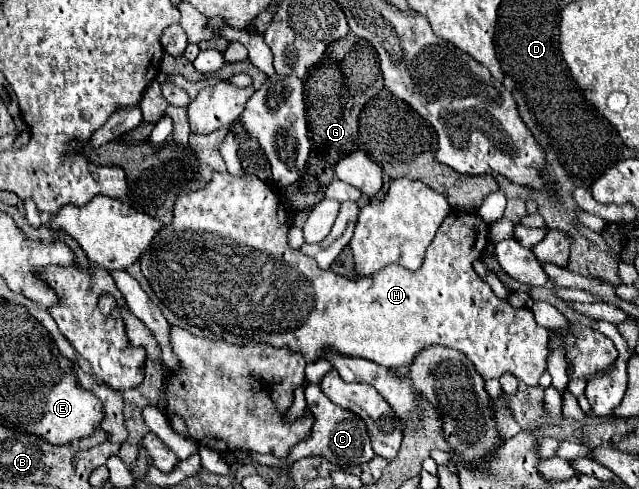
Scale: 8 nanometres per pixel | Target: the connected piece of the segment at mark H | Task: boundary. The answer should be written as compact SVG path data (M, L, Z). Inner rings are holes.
M214 173L212 183L208 183L204 189L200 191L192 191L186 195L180 195L176 205L174 205L174 221L166 227L162 227L162 231L154 237L150 249L142 255L140 265L142 265L142 273L148 279L152 291L158 295L158 299L170 309L174 311L178 317L186 319L190 325L196 327L208 327L212 333L220 333L220 327L224 327L224 331L230 331L234 335L242 335L242 337L250 337L250 339L262 339L270 345L276 347L284 347L288 345L292 351L298 353L306 353L310 359L316 359L316 349L334 349L342 355L352 355L352 357L364 357L368 361L374 361L386 369L398 369L404 365L410 365L412 359L430 345L444 345L444 347L452 347L456 351L462 351L476 367L476 371L484 377L484 379L492 379L492 377L500 377L502 373L510 371L514 373L520 381L524 381L526 385L536 385L540 375L546 371L546 357L548 357L548 337L550 331L542 329L536 321L534 321L534 313L530 309L516 309L512 307L506 299L500 299L494 295L494 291L484 283L484 279L480 279L476 275L476 271L472 269L472 263L482 255L486 243L488 243L488 235L490 235L490 225L478 215L478 213L450 213L444 223L440 225L434 241L430 243L430 247L426 249L426 257L424 263L418 271L408 271L406 267L400 265L388 265L382 271L370 275L370 277L360 277L360 279L346 279L340 277L332 271L320 271L316 261L302 255L296 249L288 247L288 229L290 229L292 221L290 215L284 209L284 203L278 199L276 195L276 187L268 185L264 181L260 181L254 175L244 175L244 177L232 177L232 175L222 175L222 173Z

